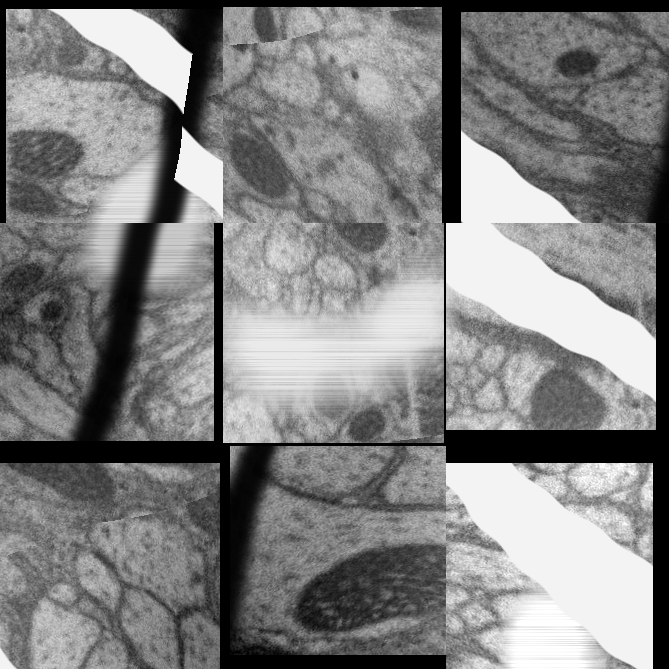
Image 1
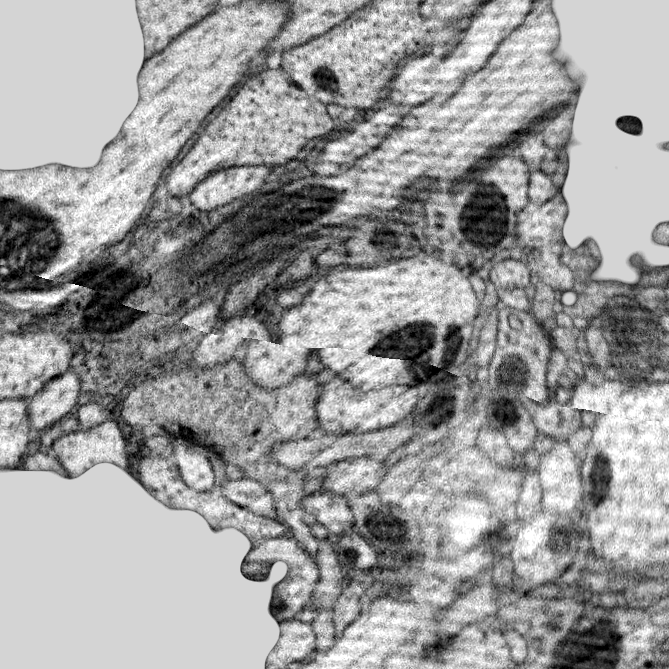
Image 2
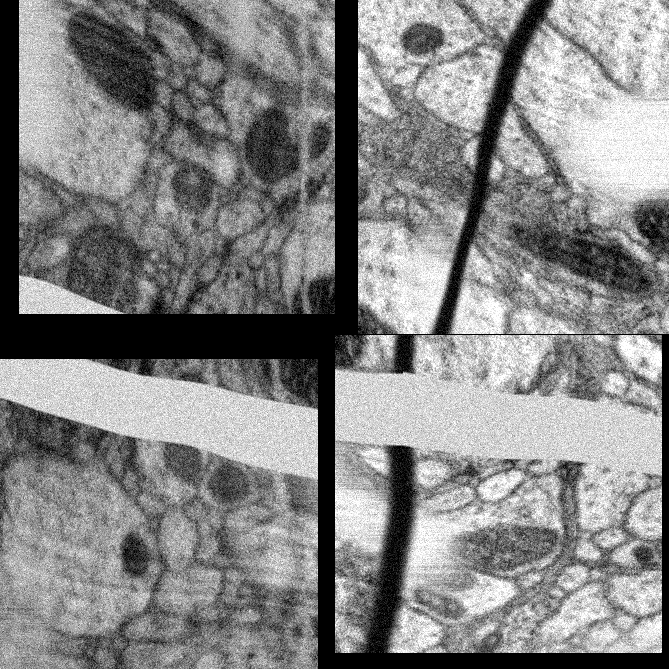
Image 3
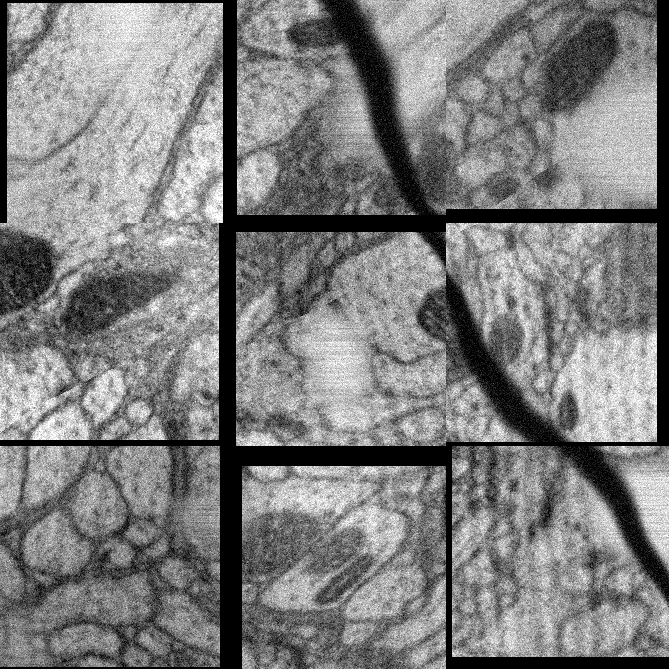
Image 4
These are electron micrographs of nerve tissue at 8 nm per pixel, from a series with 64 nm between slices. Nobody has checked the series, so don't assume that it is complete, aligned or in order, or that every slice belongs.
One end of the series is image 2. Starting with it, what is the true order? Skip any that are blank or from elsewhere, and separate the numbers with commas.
2, 1, 4, 3

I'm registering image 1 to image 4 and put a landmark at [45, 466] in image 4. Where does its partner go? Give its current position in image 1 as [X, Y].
[158, 634]

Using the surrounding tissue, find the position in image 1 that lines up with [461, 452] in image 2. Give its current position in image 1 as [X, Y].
[378, 39]

